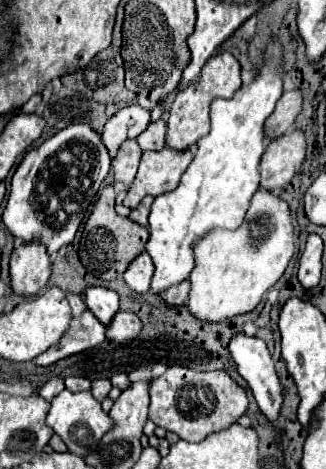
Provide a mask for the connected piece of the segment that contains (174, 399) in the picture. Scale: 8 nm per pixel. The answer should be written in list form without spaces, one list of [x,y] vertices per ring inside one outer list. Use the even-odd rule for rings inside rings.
[[[169,367],[161,377],[149,383],[149,419],[177,433],[185,441],[201,441],[205,435],[233,425],[249,405],[247,393],[225,371],[201,373],[189,367]]]

